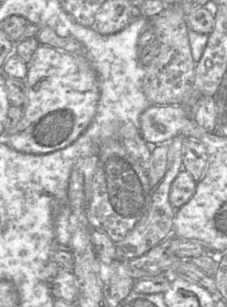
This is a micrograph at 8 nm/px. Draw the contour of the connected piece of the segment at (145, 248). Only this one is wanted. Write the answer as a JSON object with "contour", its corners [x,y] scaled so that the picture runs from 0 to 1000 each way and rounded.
{"contour":[[[784,440],[740,466],[740,541],[731,567],[700,603],[670,622],[665,658],[648,691],[533,785],[507,792],[507,837],[515,847],[573,847],[617,837],[727,779],[767,769],[762,720],[780,681],[753,668],[744,629],[758,593],[806,550],[802,508],[811,456],[824,456],[824,450],[806,440]]]}

